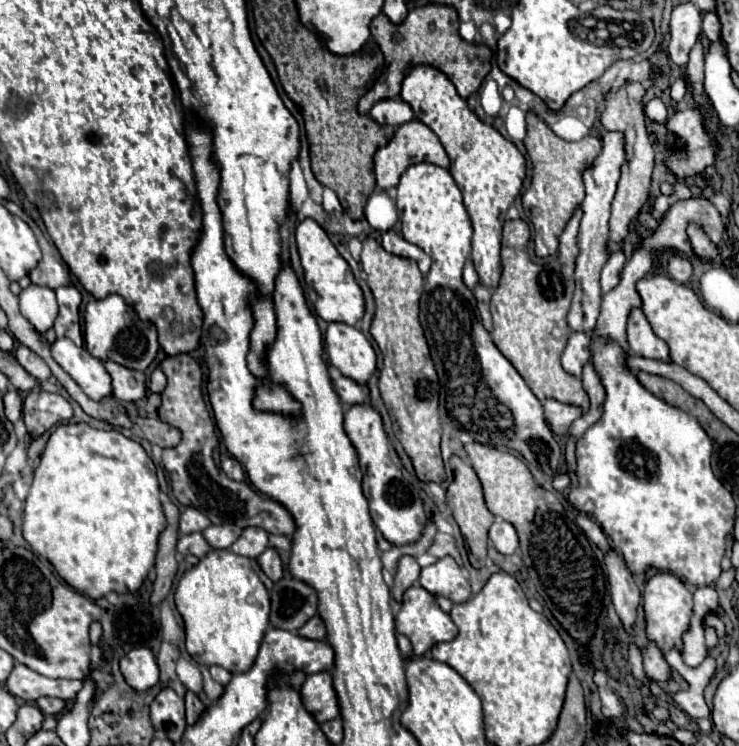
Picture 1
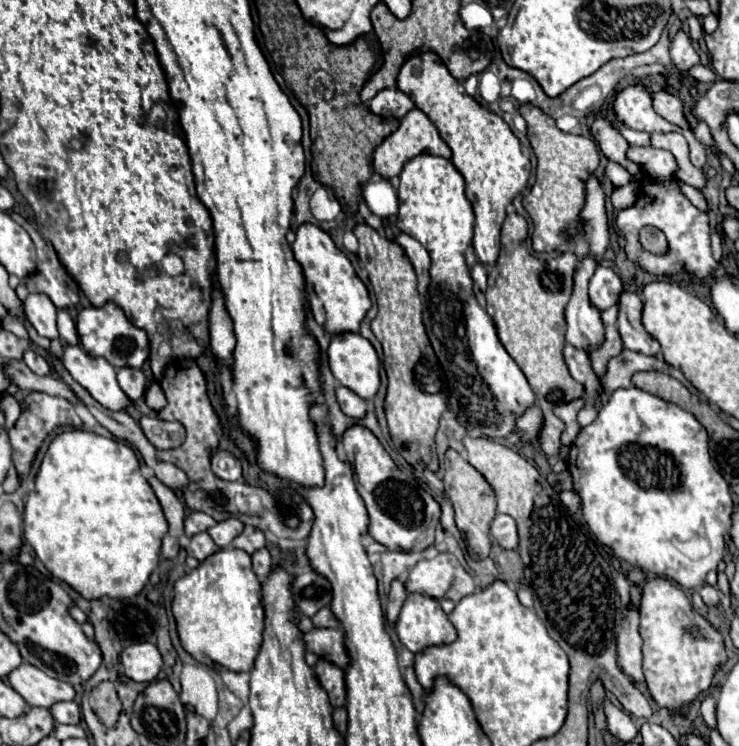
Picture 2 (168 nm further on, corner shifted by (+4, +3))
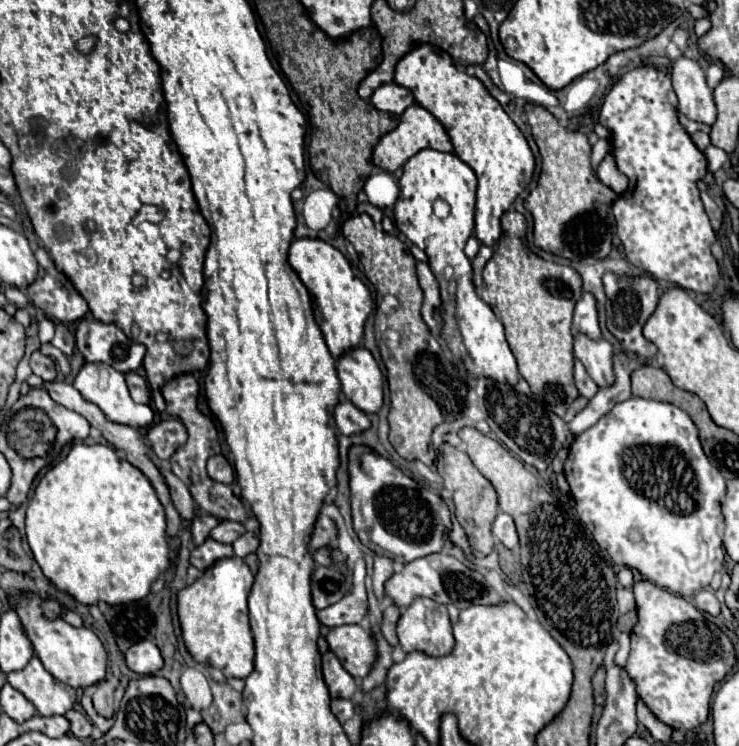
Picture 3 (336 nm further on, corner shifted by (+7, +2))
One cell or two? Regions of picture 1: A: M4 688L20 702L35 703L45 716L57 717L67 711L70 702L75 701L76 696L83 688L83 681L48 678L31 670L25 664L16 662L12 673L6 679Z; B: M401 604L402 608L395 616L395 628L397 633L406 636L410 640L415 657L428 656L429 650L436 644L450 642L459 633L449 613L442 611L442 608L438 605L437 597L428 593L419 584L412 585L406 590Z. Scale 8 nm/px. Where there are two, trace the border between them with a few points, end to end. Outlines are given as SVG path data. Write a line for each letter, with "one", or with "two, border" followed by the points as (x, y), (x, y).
A: two, border (34, 702), (43, 696), (53, 696), (60, 697), (68, 703)
B: one

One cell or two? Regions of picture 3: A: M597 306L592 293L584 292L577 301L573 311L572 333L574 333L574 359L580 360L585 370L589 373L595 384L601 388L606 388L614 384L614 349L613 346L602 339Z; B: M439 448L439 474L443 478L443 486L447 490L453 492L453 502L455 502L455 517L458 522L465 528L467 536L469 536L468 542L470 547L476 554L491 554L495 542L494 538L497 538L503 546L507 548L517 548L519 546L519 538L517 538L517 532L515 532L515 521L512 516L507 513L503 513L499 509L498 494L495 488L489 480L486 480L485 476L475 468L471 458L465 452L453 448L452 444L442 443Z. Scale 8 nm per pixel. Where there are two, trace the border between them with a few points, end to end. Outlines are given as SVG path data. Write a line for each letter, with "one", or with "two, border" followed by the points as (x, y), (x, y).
A: two, border (574, 333), (585, 333), (595, 340), (602, 339)
B: two, border (500, 511), (494, 517), (491, 525), (491, 533), (494, 537)

